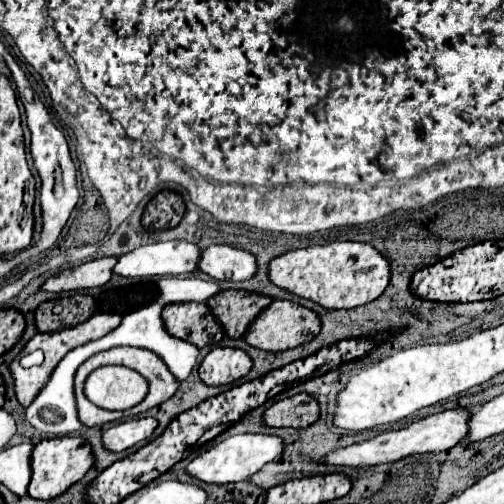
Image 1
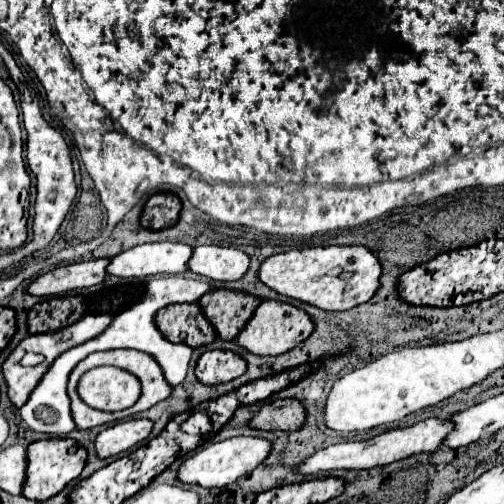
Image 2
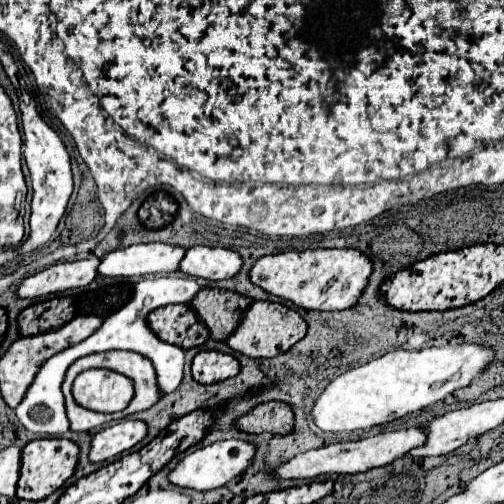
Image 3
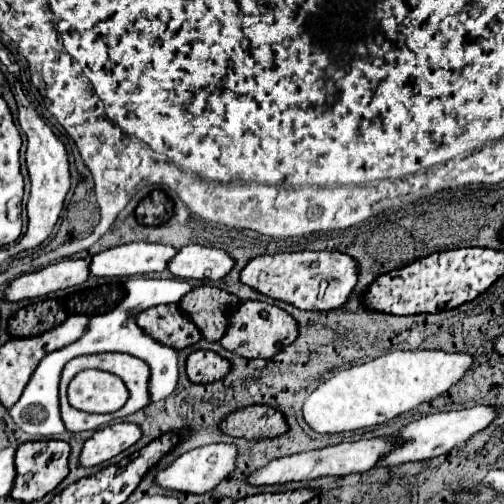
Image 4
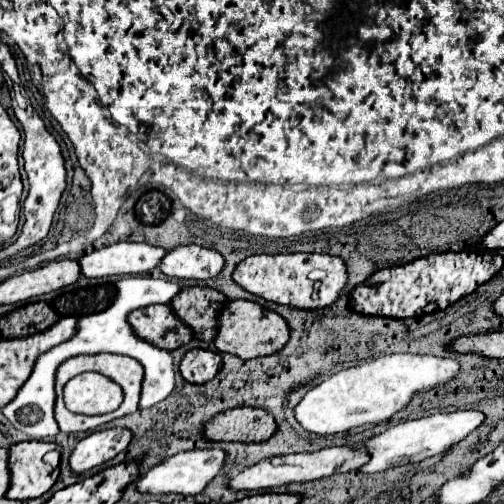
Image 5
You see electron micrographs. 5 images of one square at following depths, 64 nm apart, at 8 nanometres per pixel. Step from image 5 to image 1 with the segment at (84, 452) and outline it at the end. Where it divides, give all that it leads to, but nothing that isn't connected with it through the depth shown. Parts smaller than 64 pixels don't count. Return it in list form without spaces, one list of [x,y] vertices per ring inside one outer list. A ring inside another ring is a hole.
[[[136,418],[136,420],[126,420],[122,424],[116,424],[112,428],[108,428],[102,434],[102,446],[110,452],[122,452],[128,450],[140,442],[144,442],[146,438],[152,436],[152,432],[156,430],[156,420],[152,418]]]

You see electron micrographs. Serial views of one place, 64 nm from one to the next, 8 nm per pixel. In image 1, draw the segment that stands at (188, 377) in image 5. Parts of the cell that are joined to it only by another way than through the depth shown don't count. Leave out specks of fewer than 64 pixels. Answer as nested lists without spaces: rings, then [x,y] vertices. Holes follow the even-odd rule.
[[[214,348],[204,356],[198,376],[208,386],[220,386],[246,376],[250,368],[252,360],[246,352],[238,348]]]

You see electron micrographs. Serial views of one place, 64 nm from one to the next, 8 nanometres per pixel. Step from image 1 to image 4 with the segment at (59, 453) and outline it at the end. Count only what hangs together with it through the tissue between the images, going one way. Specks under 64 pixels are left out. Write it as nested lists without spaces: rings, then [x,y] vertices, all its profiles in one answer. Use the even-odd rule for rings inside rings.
[[[36,440],[36,442],[24,442],[16,448],[14,464],[16,464],[16,478],[10,492],[10,498],[22,500],[22,502],[34,502],[52,492],[68,474],[68,454],[70,446],[62,440]],[[52,454],[60,454],[58,460],[50,460]]]

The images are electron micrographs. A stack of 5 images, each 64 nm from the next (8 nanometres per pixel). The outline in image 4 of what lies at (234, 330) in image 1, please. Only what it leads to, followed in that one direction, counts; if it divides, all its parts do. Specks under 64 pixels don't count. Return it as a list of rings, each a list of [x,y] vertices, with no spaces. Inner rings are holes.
[[[212,286],[192,288],[180,302],[178,308],[196,324],[200,334],[208,342],[218,342],[228,326],[228,314],[236,308],[238,298],[226,290]]]

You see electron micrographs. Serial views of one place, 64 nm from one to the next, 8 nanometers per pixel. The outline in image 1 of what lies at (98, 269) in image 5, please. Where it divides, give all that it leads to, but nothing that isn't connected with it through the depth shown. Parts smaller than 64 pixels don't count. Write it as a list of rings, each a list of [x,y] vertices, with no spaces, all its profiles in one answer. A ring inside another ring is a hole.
[[[154,242],[118,258],[112,268],[114,274],[136,278],[136,276],[164,276],[164,274],[188,274],[196,270],[196,256],[200,248],[190,242]]]

